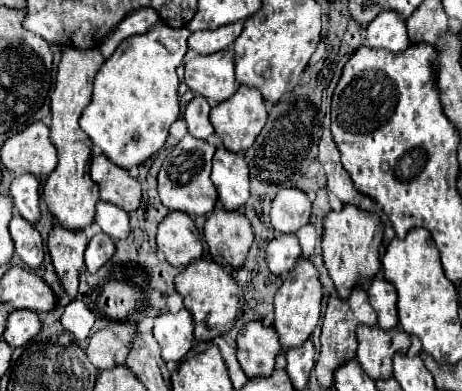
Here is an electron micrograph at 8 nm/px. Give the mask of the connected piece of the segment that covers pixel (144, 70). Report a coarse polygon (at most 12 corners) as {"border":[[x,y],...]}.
{"border":[[186,27],[124,39],[80,127],[142,165],[180,115]]}

